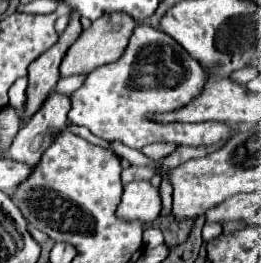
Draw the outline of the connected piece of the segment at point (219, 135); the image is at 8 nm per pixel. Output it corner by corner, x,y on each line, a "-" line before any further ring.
137,25
131,41
115,63
107,63
91,71
85,83
71,95
71,111
67,113
73,125
87,127
93,135
105,141
119,141
127,147
141,149
149,143
171,141
177,145
199,147
211,145
229,135
225,123
171,123
157,125
147,121
149,113
175,111
193,101
205,87
203,67
175,43
169,35
159,29

